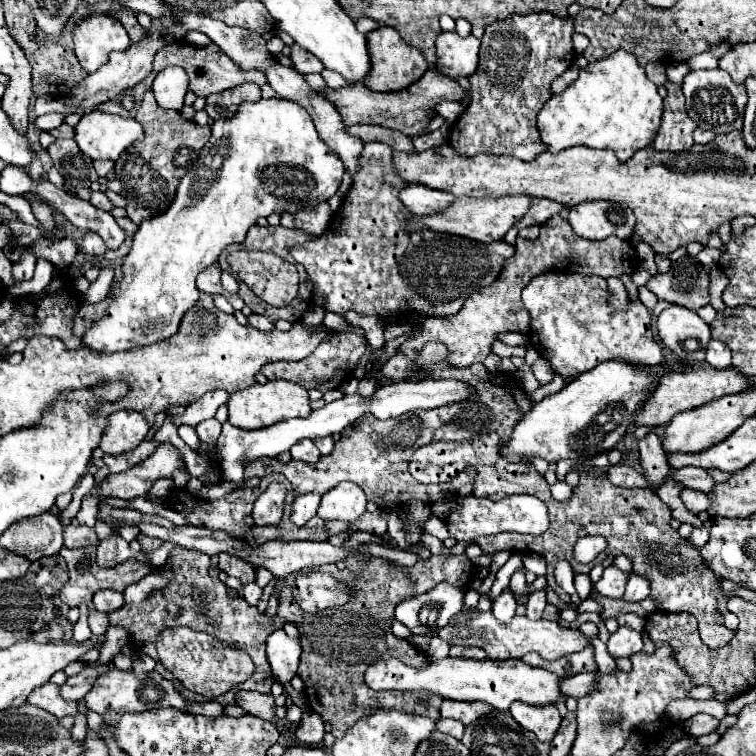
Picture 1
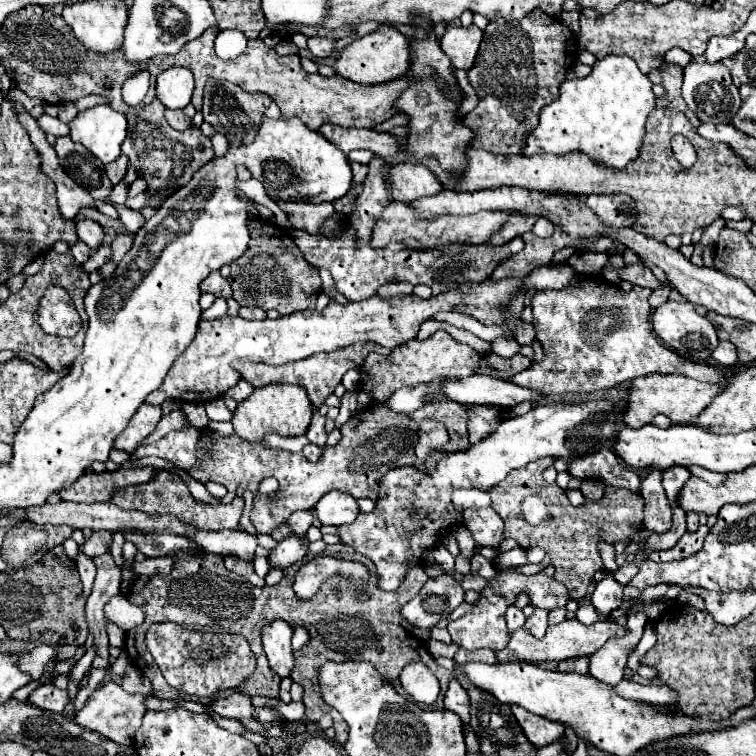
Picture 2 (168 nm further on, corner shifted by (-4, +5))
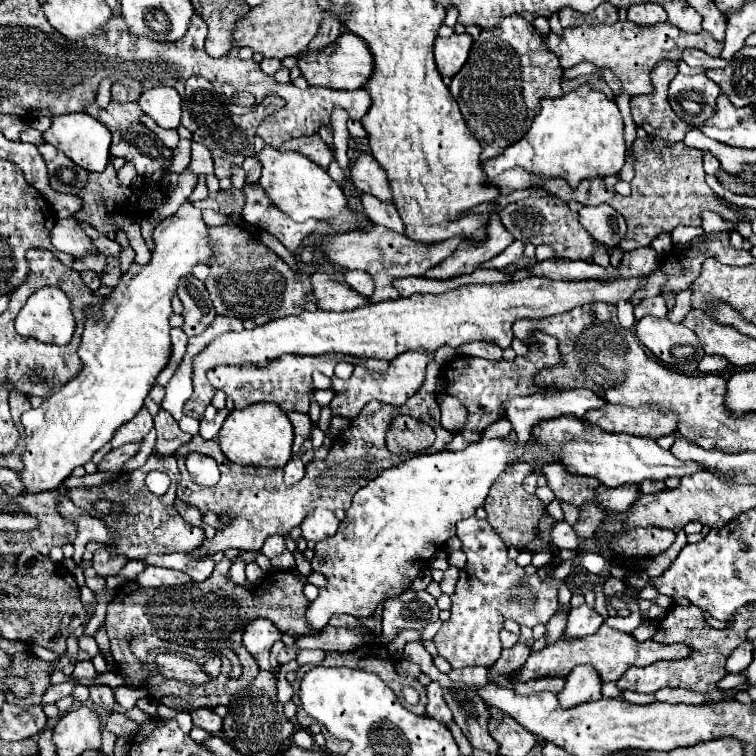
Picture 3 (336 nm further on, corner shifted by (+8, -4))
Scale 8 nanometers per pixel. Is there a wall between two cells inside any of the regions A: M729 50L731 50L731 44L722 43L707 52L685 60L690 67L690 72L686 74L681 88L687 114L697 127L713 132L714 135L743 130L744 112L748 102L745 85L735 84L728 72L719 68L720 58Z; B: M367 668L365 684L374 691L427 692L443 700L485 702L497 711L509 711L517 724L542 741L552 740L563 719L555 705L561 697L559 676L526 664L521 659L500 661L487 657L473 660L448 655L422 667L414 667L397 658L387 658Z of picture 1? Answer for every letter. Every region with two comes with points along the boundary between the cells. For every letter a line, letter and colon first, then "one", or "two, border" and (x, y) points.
A: two, border (718, 67), (710, 69), (698, 68), (690, 71)
B: two, border (554, 704), (535, 704), (516, 700), (509, 707), (509, 710)

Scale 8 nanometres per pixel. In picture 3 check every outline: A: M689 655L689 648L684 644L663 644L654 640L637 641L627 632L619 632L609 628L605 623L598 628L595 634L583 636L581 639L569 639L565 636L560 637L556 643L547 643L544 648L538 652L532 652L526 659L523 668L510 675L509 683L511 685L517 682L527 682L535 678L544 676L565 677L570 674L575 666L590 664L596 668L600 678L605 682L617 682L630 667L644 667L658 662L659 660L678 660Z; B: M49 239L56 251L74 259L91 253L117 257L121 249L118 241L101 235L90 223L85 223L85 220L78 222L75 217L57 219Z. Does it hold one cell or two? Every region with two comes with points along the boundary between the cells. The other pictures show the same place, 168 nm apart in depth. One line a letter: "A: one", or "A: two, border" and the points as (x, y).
A: one
B: two, border (80, 222), (80, 226), (91, 239), (97, 252)

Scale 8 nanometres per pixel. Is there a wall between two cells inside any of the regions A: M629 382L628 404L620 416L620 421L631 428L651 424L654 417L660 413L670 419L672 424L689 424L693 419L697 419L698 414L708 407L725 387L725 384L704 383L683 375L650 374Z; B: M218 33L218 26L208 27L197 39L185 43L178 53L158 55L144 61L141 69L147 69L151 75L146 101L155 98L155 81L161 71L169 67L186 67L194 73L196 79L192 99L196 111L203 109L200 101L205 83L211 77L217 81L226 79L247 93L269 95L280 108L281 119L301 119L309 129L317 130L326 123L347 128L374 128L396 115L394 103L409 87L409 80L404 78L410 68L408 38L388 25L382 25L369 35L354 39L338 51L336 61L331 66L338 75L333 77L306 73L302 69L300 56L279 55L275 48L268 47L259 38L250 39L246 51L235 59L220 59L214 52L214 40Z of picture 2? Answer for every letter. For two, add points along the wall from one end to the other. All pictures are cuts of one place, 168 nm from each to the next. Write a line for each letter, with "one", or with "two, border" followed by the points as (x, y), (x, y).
A: one
B: two, border (337, 75), (362, 84), (373, 84), (403, 76)

